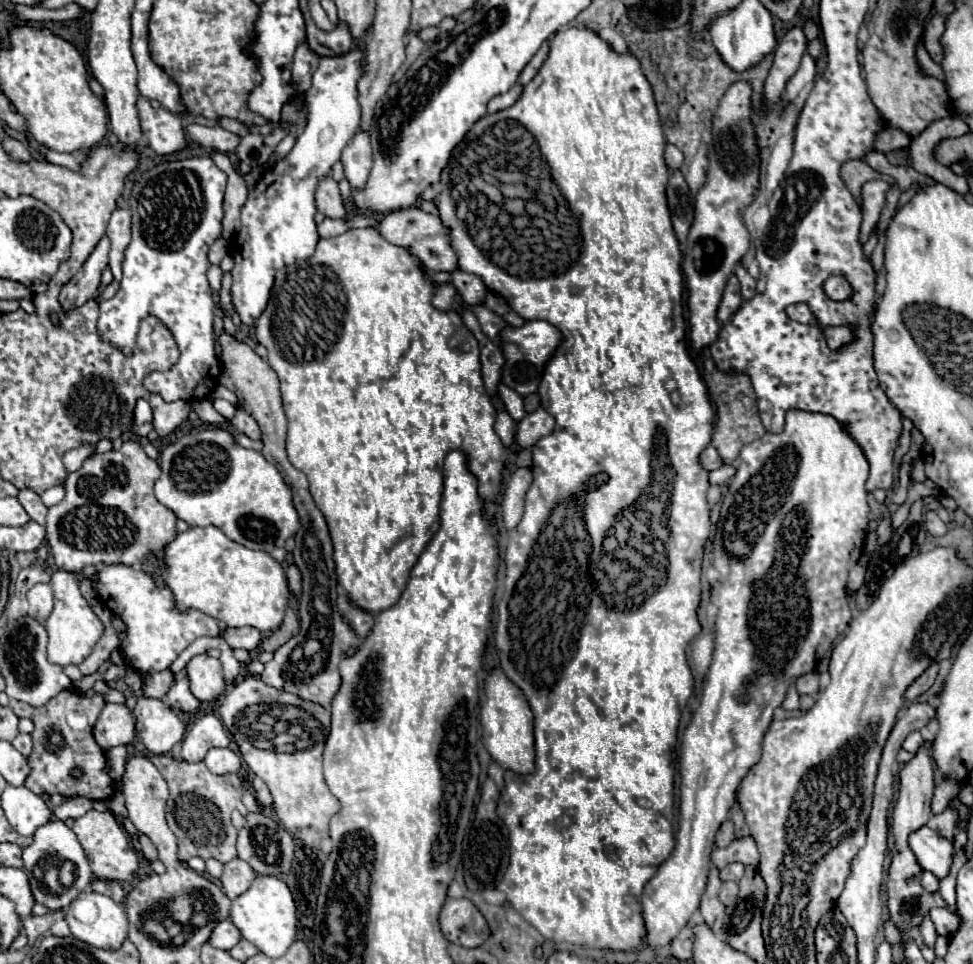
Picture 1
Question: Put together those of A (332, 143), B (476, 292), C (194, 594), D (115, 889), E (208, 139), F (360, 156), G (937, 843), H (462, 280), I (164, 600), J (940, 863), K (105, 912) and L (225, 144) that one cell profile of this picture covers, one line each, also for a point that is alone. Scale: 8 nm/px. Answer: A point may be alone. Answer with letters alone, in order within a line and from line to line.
A
B H
C
D
E L
F
G J
I
K

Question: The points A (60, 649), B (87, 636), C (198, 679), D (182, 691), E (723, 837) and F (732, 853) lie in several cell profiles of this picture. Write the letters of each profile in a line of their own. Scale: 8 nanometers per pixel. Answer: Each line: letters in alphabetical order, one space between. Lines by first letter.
A B
C
D
E
F

